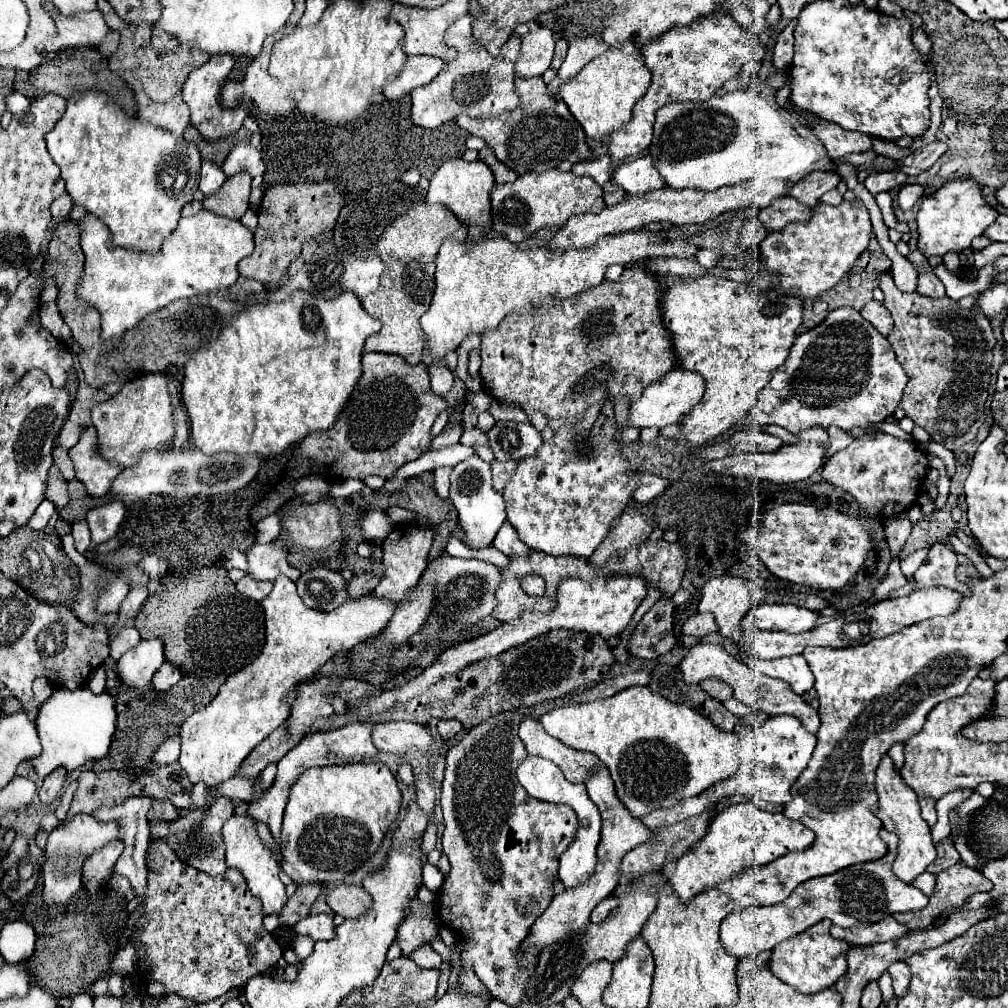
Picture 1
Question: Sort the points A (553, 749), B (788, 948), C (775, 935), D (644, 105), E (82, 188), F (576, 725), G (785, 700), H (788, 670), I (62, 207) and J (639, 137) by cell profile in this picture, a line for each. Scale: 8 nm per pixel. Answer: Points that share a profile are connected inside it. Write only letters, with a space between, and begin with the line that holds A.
A
B
C
D J
E
F
G
H
I

